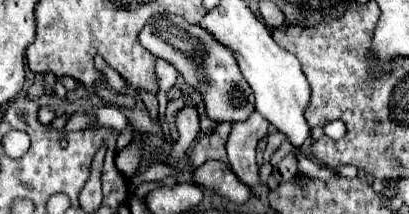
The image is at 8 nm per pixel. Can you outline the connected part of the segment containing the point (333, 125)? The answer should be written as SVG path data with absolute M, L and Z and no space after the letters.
M338 120L328 122L328 124L324 126L324 134L326 134L326 136L330 136L330 138L334 138L334 140L338 140L338 138L342 138L342 136L344 136L344 124L342 124L342 122L338 122Z

